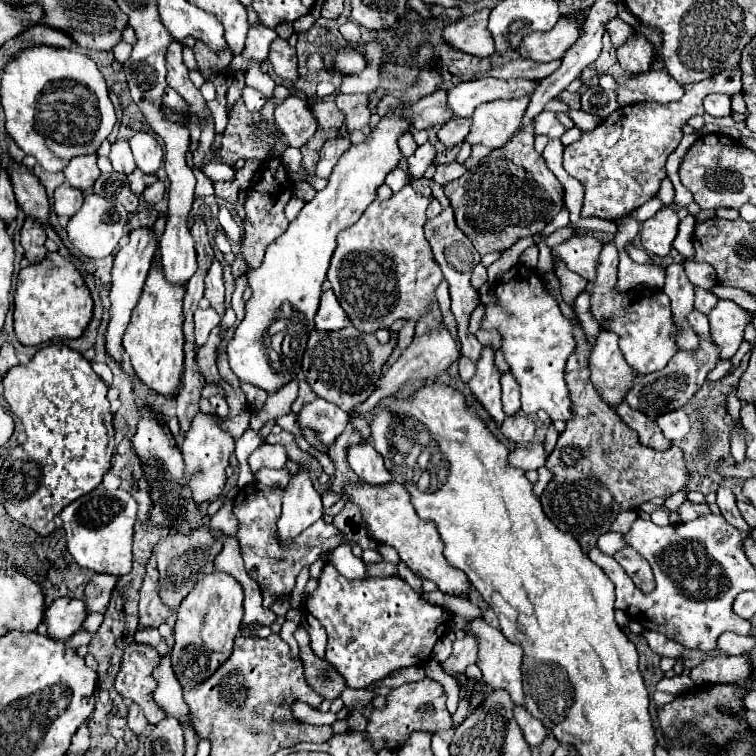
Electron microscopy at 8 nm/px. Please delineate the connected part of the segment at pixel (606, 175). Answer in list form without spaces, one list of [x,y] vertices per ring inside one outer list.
[[[740,68],[724,70],[702,82],[684,84],[684,96],[678,102],[642,102],[622,106],[604,118],[594,130],[582,130],[582,138],[566,146],[562,158],[564,170],[584,186],[584,206],[580,214],[618,220],[650,200],[666,178],[666,158],[678,148],[682,126],[688,124],[692,116],[704,114],[704,96],[714,92],[726,92],[728,96],[738,94],[742,90],[740,76]]]

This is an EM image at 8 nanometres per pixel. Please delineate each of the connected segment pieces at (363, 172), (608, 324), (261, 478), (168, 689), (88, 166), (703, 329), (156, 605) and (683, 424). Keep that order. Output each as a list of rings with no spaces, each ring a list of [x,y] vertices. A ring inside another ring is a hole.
[[[388,112],[382,116],[364,142],[352,144],[338,158],[326,188],[304,204],[296,220],[290,222],[278,240],[268,244],[260,268],[248,270],[252,296],[246,302],[246,316],[228,344],[230,368],[240,380],[272,394],[298,376],[298,364],[302,362],[306,340],[314,328],[314,314],[322,294],[320,286],[326,280],[326,268],[336,248],[336,236],[342,228],[354,224],[374,202],[376,190],[384,184],[386,174],[400,162],[398,138],[410,128],[412,122],[400,114]],[[274,322],[288,322],[284,338],[278,344],[268,334]]]
[[[614,242],[604,244],[598,256],[596,278],[586,284],[586,292],[590,294],[590,312],[594,320],[600,324],[600,330],[618,334],[618,346],[622,356],[630,364],[630,368],[638,374],[650,374],[662,370],[670,358],[678,352],[676,334],[678,326],[672,320],[670,300],[662,290],[643,288],[637,292],[620,292],[618,290],[618,248]]]
[[[260,468],[256,474],[254,474],[254,480],[260,482],[260,484],[266,484],[266,486],[272,486],[272,488],[282,488],[286,486],[286,468],[282,472],[274,472],[270,468]]]
[[[162,656],[162,664],[158,672],[154,674],[158,680],[158,688],[154,692],[154,700],[158,702],[158,706],[164,708],[168,716],[190,722],[190,716],[186,716],[186,702],[182,698],[182,686],[178,684],[170,666],[170,656]]]
[[[96,154],[74,156],[68,162],[68,166],[64,168],[64,176],[66,176],[68,184],[78,190],[92,188],[100,176],[100,168],[96,166]]]
[[[692,310],[688,316],[686,316],[688,324],[698,332],[698,336],[708,336],[708,320],[706,320],[706,314],[698,312],[698,310]]]
[[[154,552],[146,564],[146,576],[140,590],[138,608],[140,608],[140,628],[158,628],[170,616],[170,608],[158,596],[158,568]]]
[[[674,410],[674,412],[666,412],[662,416],[658,416],[658,426],[662,428],[664,436],[668,440],[680,440],[680,438],[686,438],[688,432],[690,432],[690,422],[688,422],[688,416],[682,412],[682,410]]]

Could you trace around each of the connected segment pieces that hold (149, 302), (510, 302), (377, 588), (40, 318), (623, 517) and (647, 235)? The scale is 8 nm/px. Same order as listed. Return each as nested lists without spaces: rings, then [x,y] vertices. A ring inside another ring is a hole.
[[[152,262],[148,280],[142,288],[136,308],[132,310],[130,324],[122,338],[122,346],[130,356],[136,376],[158,394],[172,394],[180,388],[180,378],[184,372],[184,350],[182,350],[184,348],[184,334],[182,334],[184,292],[186,286],[168,282],[164,278],[162,264]]]
[[[518,264],[498,280],[496,298],[498,304],[486,306],[482,328],[502,334],[506,362],[522,390],[522,412],[534,416],[538,410],[546,410],[550,420],[568,422],[572,418],[572,400],[564,382],[564,366],[570,352],[574,352],[572,322],[560,312],[554,296],[546,292],[536,270]]]
[[[332,562],[322,568],[318,588],[306,598],[304,610],[324,626],[328,634],[326,660],[350,688],[364,688],[396,668],[424,666],[450,620],[448,610],[426,602],[398,576],[346,580]]]
[[[60,254],[20,270],[14,292],[14,330],[22,344],[38,346],[52,338],[80,338],[92,320],[94,302],[82,274]]]
[[[628,510],[628,512],[622,512],[622,514],[618,514],[618,518],[614,520],[614,524],[612,524],[612,532],[622,532],[622,534],[626,534],[628,530],[630,530],[630,524],[634,522],[638,518],[638,514],[636,512],[632,512],[632,510]]]
[[[664,206],[642,224],[640,242],[648,254],[664,258],[668,256],[676,234],[678,234],[678,216],[670,206]]]

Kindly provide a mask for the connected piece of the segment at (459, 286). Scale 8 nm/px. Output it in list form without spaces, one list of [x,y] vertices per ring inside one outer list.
[[[448,206],[446,210],[442,210],[436,218],[426,220],[426,224],[424,224],[424,234],[426,234],[426,240],[428,240],[430,246],[432,246],[434,258],[436,258],[436,262],[438,262],[438,266],[442,268],[444,278],[446,278],[448,284],[450,284],[452,314],[454,314],[454,318],[456,318],[458,338],[460,338],[460,342],[462,342],[462,354],[468,356],[468,358],[472,358],[472,360],[476,362],[478,356],[480,356],[482,344],[476,340],[474,334],[470,334],[470,330],[468,330],[468,320],[470,320],[470,314],[474,312],[474,308],[480,304],[478,290],[472,288],[472,284],[470,284],[470,274],[472,274],[472,268],[480,262],[480,254],[476,252],[476,248],[472,246],[472,242],[466,240],[466,236],[462,234],[462,230],[454,224],[454,212],[452,212],[450,206]]]

